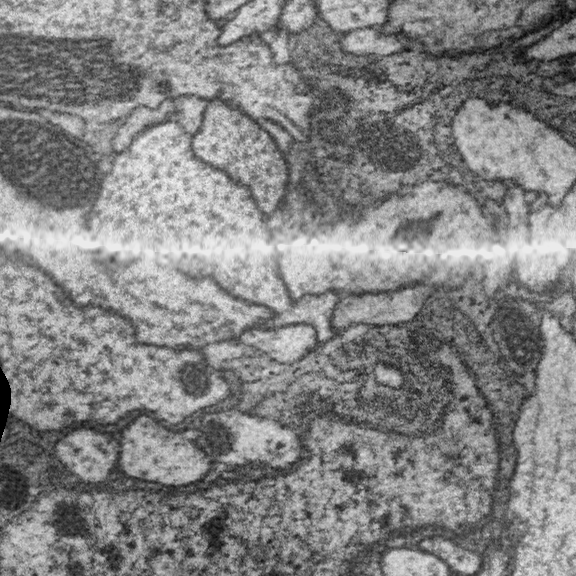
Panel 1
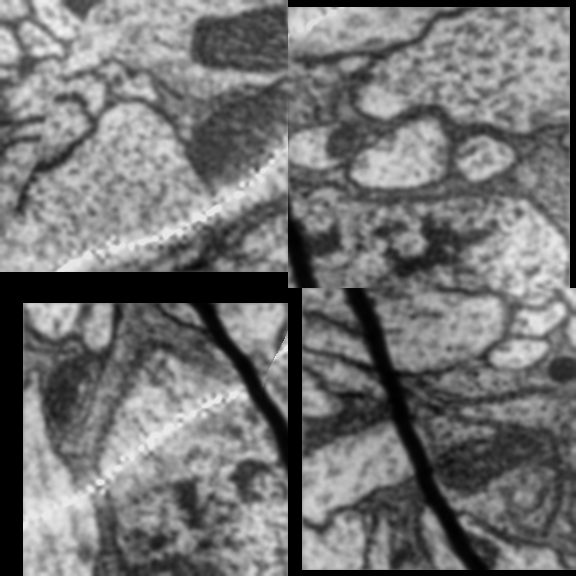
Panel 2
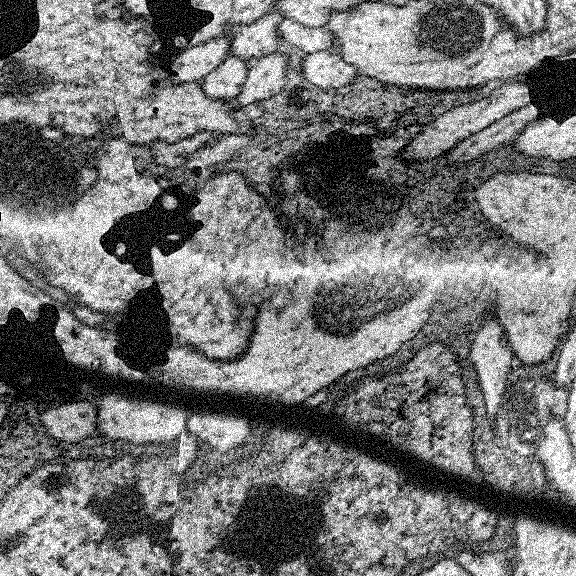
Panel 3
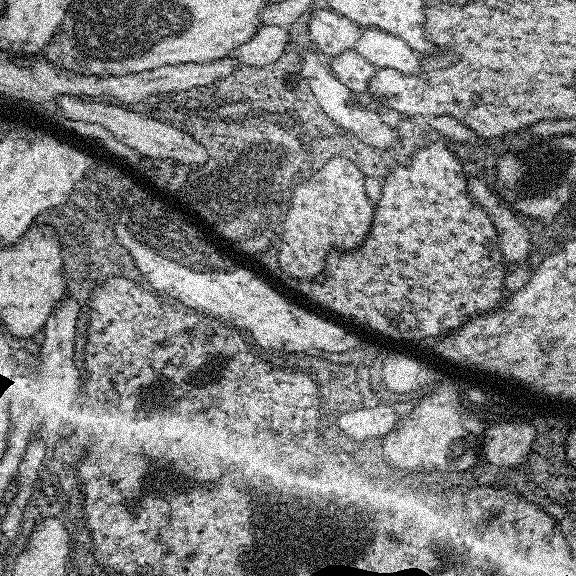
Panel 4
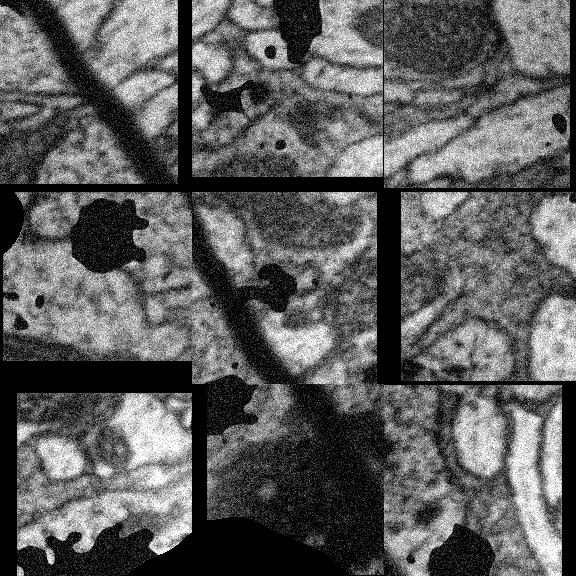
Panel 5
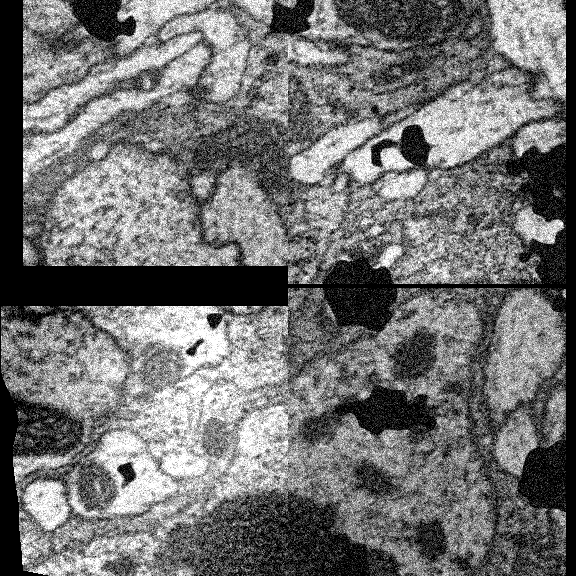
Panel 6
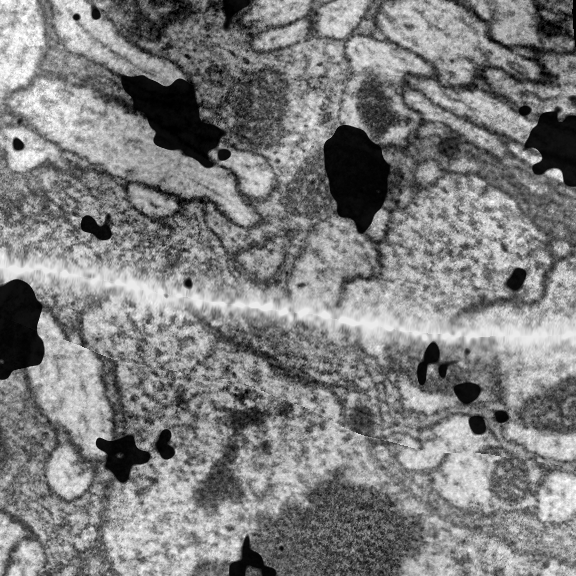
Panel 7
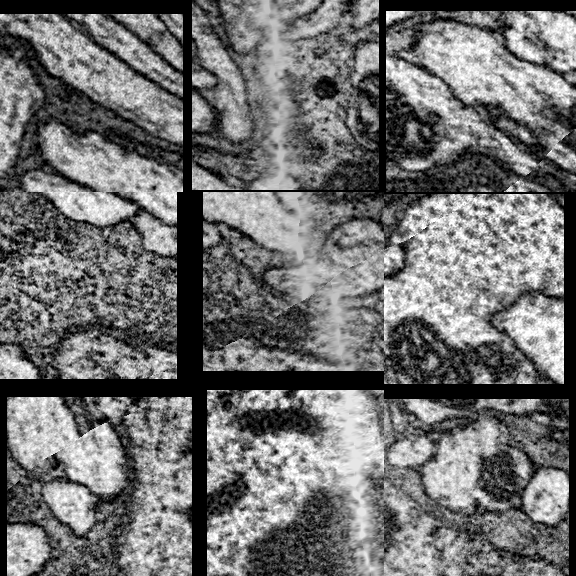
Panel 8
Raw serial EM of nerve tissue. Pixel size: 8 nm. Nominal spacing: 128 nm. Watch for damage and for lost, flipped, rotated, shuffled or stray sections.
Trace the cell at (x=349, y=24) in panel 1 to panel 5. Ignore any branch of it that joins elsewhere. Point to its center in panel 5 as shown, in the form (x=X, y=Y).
(x=242, y=13)

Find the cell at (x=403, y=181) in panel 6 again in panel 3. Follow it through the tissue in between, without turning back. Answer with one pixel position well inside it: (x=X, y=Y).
(x=507, y=128)

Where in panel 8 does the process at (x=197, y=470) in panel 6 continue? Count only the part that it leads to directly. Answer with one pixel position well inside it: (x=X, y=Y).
(x=412, y=452)

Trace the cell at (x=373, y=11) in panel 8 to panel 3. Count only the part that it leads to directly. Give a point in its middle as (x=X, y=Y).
(x=323, y=71)

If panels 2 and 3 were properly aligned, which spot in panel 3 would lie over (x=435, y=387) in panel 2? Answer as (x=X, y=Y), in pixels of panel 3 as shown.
(x=422, y=103)

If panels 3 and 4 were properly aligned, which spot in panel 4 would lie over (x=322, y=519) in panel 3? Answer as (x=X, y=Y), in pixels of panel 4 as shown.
(x=268, y=517)

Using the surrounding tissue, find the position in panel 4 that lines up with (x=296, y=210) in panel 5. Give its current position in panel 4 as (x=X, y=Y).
(x=253, y=191)

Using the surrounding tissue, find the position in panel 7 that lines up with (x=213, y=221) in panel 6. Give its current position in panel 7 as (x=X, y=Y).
(x=361, y=240)

